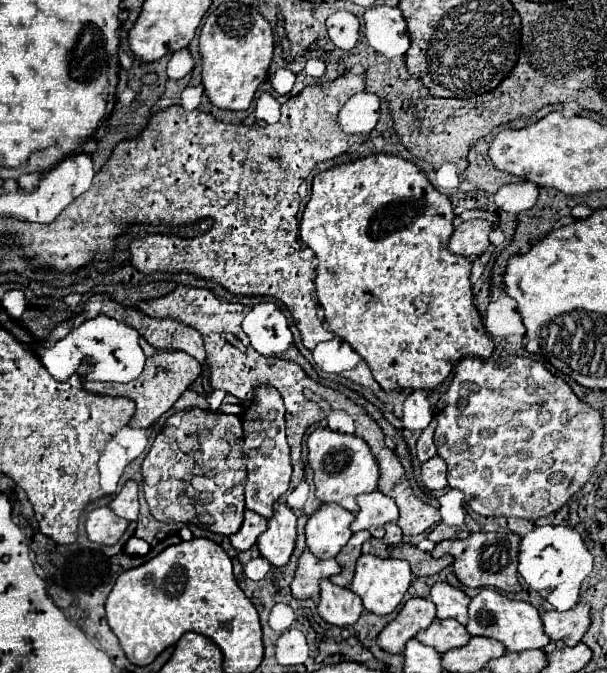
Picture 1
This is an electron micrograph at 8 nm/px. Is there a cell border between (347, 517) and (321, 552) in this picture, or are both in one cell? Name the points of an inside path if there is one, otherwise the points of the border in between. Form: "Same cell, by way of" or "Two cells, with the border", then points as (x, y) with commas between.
Same cell, by way of (324, 541)

